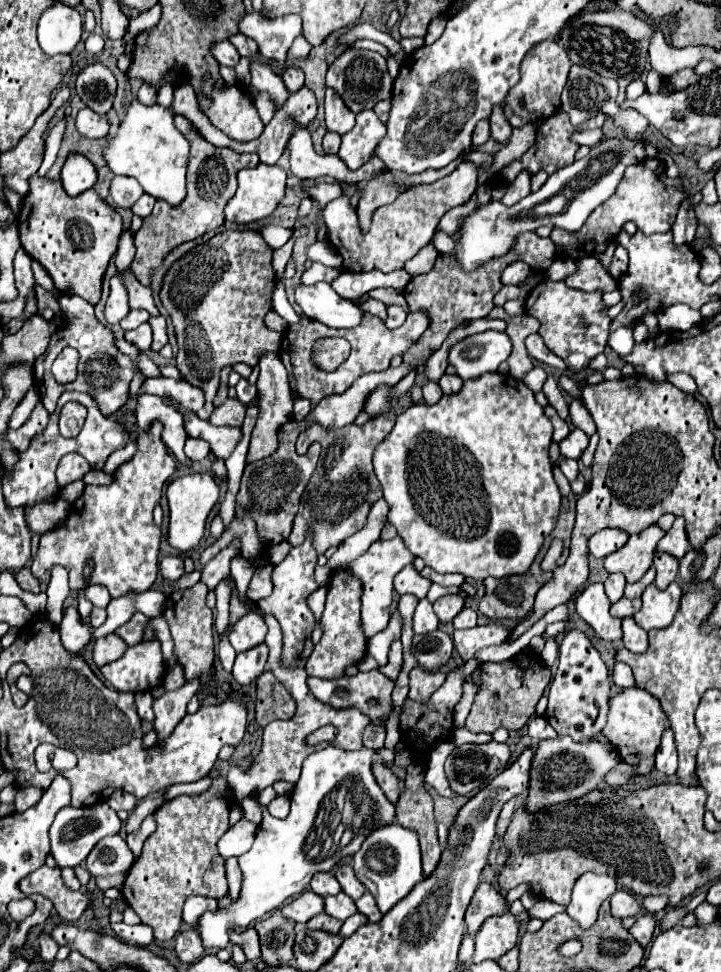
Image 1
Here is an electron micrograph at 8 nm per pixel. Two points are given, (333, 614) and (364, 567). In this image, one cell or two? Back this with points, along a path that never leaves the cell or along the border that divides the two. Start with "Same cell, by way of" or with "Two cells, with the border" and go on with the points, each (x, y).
Two cells, with the border (347, 569), (351, 570), (357, 577), (360, 577), (363, 584), (364, 593), (362, 594), (361, 617), (367, 639)

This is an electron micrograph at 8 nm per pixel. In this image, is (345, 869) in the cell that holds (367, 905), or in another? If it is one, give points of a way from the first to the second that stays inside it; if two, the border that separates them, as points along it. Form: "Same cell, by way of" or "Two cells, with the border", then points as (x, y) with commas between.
Two cells, with the border (355, 901), (359, 900), (367, 891)

